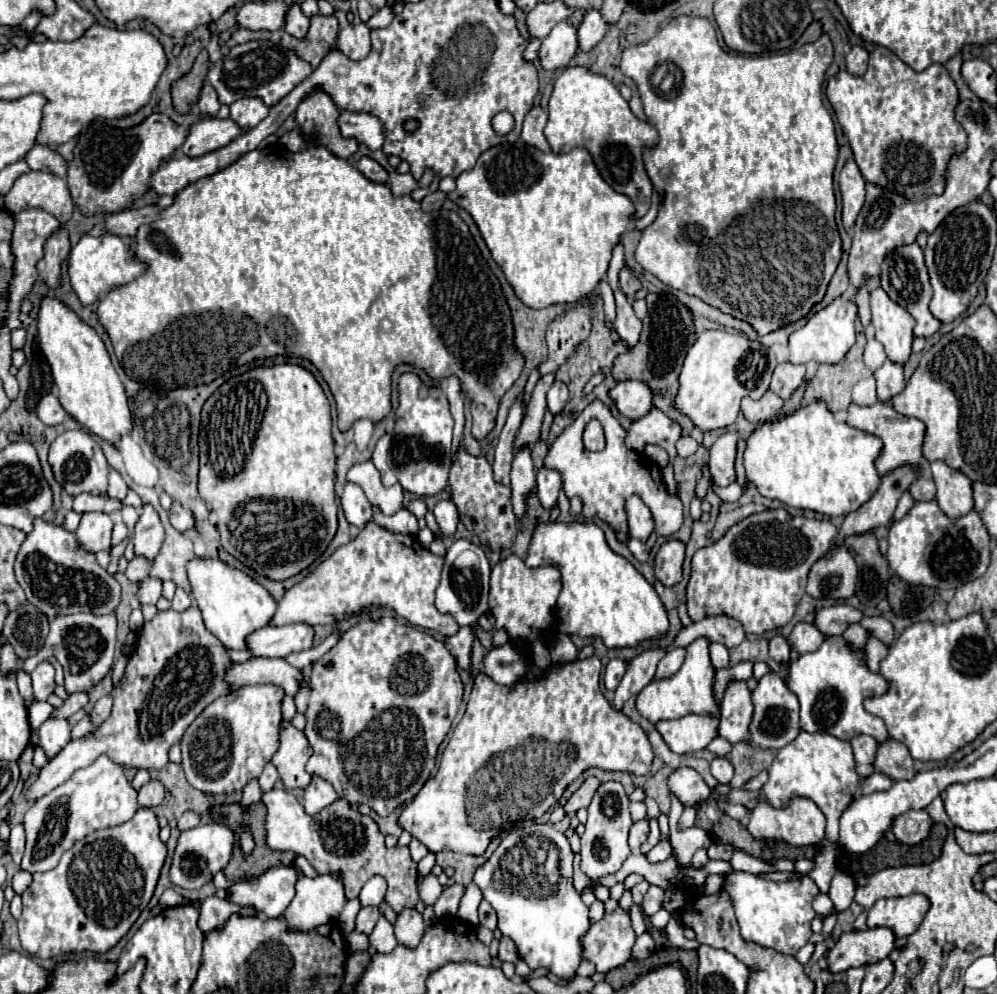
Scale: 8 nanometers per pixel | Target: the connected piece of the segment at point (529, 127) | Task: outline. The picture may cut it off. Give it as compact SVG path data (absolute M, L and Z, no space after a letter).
M534 106L526 114L524 126L522 126L522 140L534 148L540 148L542 152L550 152L550 144L546 142L546 136L544 136L546 120L548 120L548 114L540 106Z

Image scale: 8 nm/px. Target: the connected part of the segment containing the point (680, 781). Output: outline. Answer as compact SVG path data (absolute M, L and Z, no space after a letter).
M692 768L674 770L668 778L668 784L670 784L672 794L678 796L678 800L682 802L684 808L698 806L700 802L704 802L710 796L710 788L700 778L700 774Z

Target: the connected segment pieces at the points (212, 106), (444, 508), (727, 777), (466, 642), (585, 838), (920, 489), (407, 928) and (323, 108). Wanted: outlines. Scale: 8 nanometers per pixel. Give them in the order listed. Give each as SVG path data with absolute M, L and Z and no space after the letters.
M206 82L204 88L202 88L200 100L198 100L198 108L200 108L200 114L202 114L202 116L216 116L218 110L220 110L218 96L216 96L214 88L212 88L208 82Z
M442 500L434 506L434 516L440 528L440 536L454 536L458 526L458 510L452 500Z
M714 758L710 764L710 772L720 784L728 784L734 776L734 768L726 758Z
M460 628L458 634L446 638L448 650L454 654L462 670L470 669L470 648L474 642L474 628Z
M606 782L598 788L598 792L592 798L592 804L588 806L588 822L586 832L582 834L582 850L580 850L580 870L588 878L602 878L608 874L616 874L624 860L630 856L628 846L628 832L632 826L632 818L628 812L628 796L620 782Z
M920 476L920 478L916 478L916 480L912 482L910 494L912 494L912 498L914 498L916 502L934 500L934 496L936 496L936 486L934 486L934 482L932 482L930 478Z
M406 908L398 914L398 920L394 924L394 932L396 932L396 940L398 944L406 946L406 948L416 948L422 940L426 926L422 922L422 914L418 914L414 908Z
M316 90L304 98L296 108L294 118L306 140L312 140L316 134L318 144L326 146L336 156L350 158L358 152L358 142L354 138L342 138L338 128L338 108L322 90Z

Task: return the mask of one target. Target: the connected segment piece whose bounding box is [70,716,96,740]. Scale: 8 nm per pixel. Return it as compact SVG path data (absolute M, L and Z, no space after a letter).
M84 716L84 718L72 728L72 734L70 734L70 736L76 740L76 738L82 738L84 734L88 734L88 732L92 732L92 730L96 730L96 726L88 720L88 716Z

